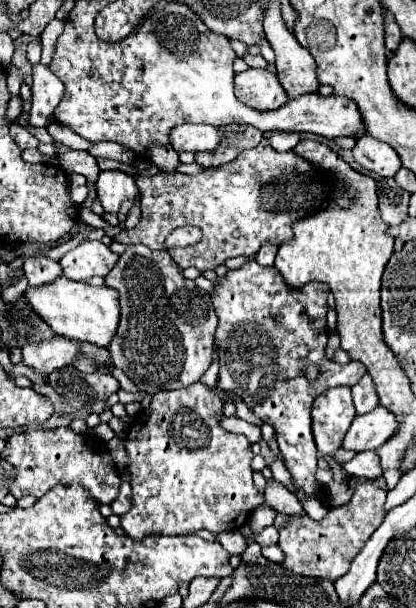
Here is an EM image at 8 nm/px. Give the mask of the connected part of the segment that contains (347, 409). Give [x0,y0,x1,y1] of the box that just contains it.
[313,386,355,456]

